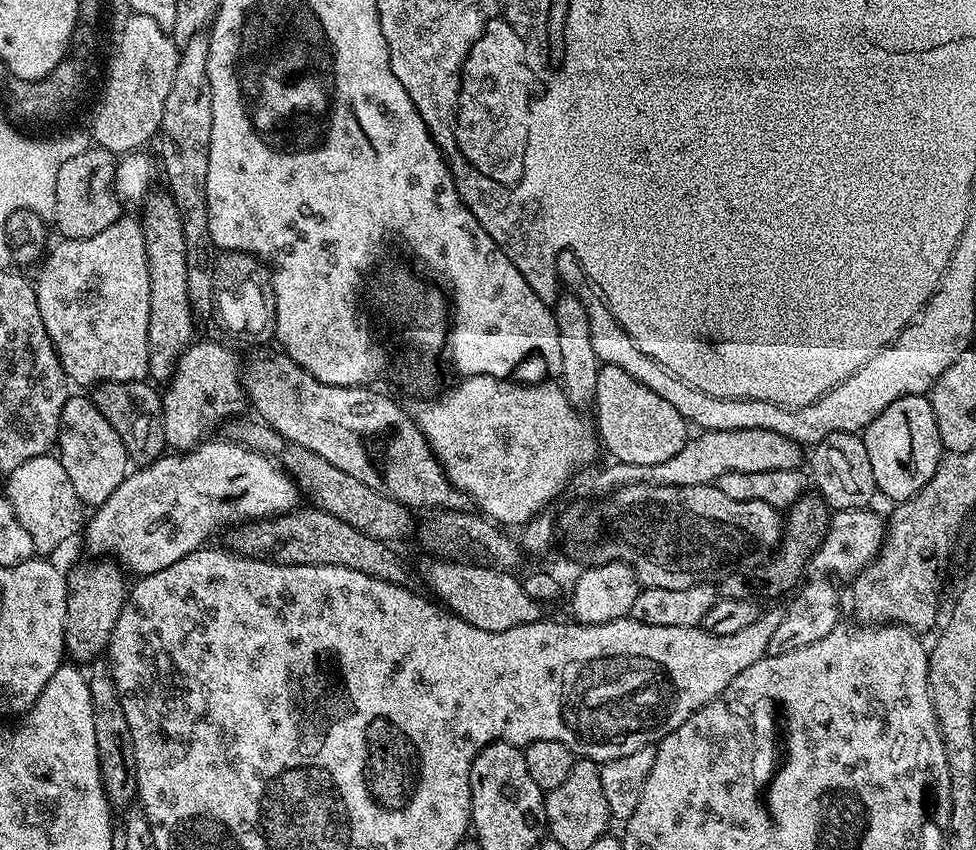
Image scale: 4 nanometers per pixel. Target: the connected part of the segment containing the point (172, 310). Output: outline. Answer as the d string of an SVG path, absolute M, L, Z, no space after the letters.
M155 192L143 201L144 216L139 217L142 237L145 239L146 262L149 266L148 376L153 381L167 382L176 371L180 355L193 343L194 317L190 306L190 294L186 294L186 238L182 235L182 218L178 214L178 206L174 206L171 192Z

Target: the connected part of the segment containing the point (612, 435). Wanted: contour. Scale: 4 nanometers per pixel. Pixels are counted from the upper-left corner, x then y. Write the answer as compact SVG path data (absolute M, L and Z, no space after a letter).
M601 364L597 372L594 426L598 431L598 440L603 451L605 448L612 455L613 461L638 466L650 466L658 462L666 462L666 458L674 458L674 454L678 454L678 450L682 450L682 446L690 438L690 425L682 418L682 414L678 414L678 410L674 410L674 406L670 406L670 402L666 402L666 398L662 398L659 394L654 394L654 390L642 386L642 382L638 382L638 378L630 378L630 374L626 374L626 370L622 370L622 366Z

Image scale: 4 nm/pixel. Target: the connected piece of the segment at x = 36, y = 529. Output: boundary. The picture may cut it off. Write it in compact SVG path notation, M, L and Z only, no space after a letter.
M40 455L18 466L7 475L5 497L10 500L15 516L25 526L35 544L36 552L51 555L66 543L84 524L84 505L75 493L66 468L55 455Z

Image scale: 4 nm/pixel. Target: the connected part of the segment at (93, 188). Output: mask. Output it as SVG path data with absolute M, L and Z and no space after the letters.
M90 146L62 166L57 180L57 202L54 220L63 239L92 238L102 233L122 216L122 201L116 195L117 153Z

